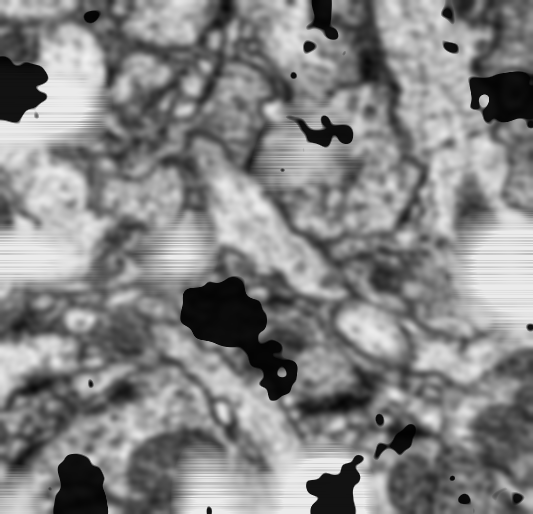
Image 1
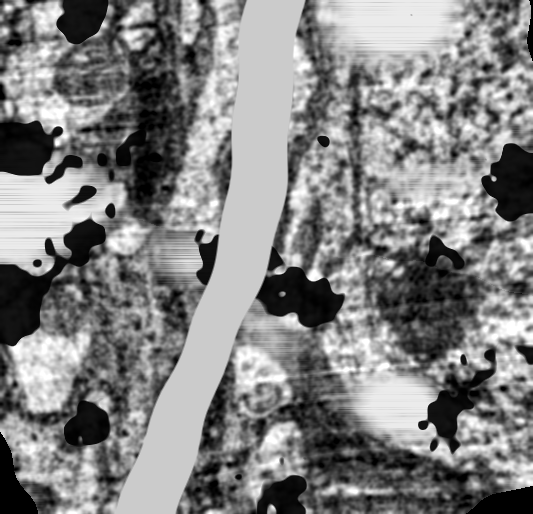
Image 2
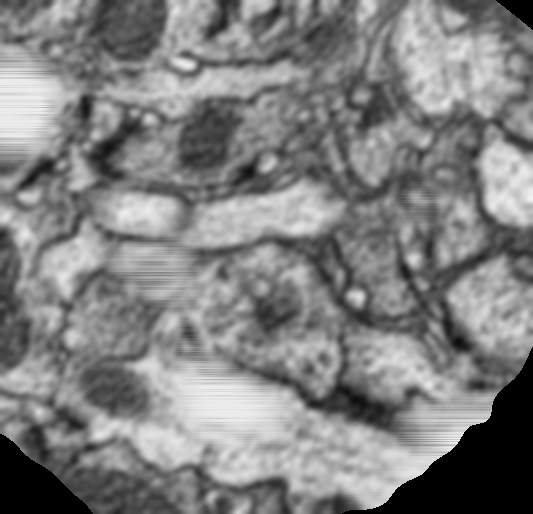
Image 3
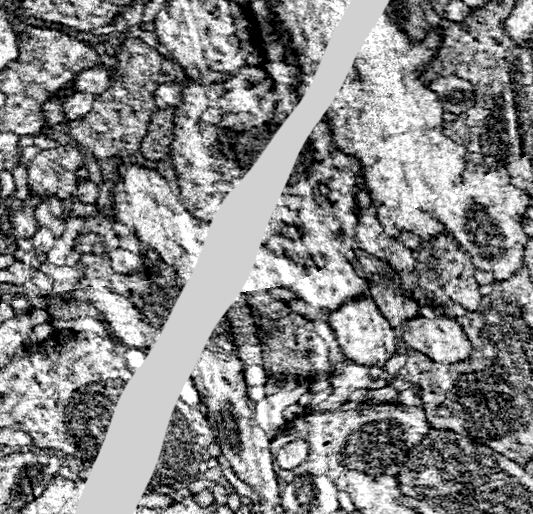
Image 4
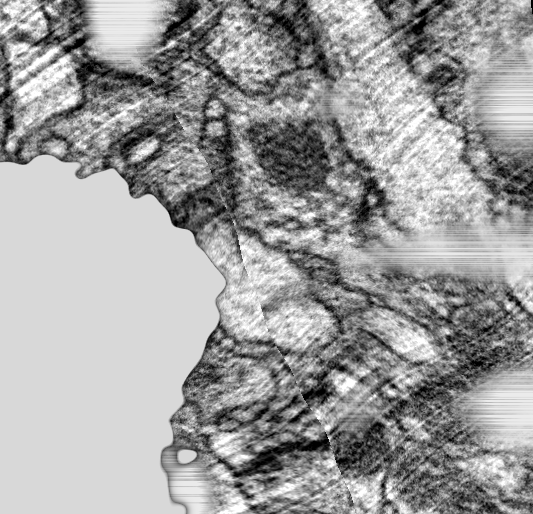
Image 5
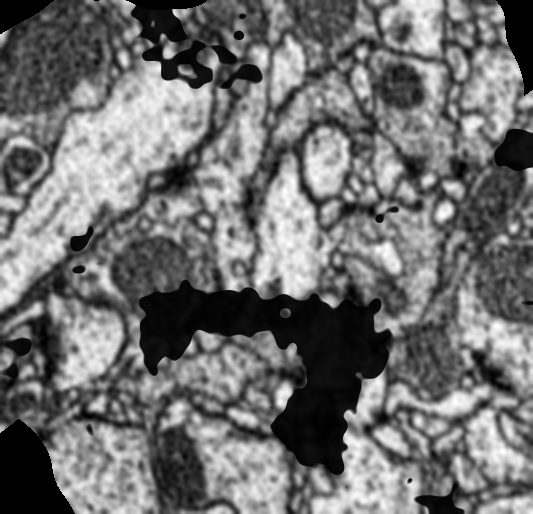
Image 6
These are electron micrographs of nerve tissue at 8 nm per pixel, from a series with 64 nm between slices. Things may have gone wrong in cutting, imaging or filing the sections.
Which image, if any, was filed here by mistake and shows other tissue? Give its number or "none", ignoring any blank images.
2

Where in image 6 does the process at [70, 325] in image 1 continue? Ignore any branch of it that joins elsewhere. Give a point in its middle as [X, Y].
[469, 481]

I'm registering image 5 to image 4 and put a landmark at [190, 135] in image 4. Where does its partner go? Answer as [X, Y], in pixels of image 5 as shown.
[243, 143]

